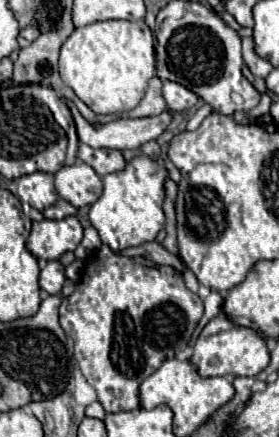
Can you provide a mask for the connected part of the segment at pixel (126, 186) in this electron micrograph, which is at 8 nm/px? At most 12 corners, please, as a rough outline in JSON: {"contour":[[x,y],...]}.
{"contour":[[134,157],[102,177],[88,219],[112,251],[164,227],[166,169]]}

